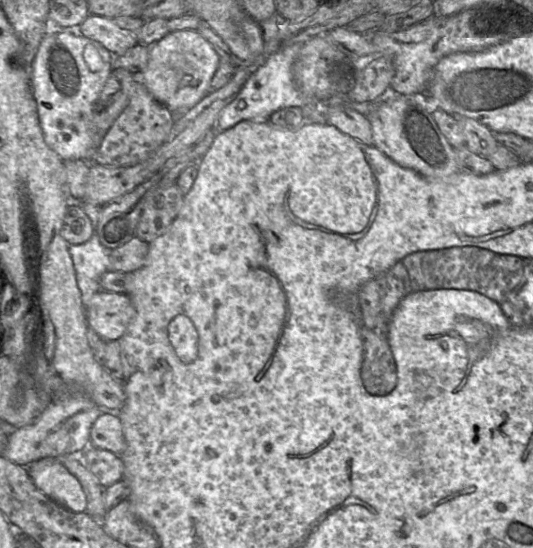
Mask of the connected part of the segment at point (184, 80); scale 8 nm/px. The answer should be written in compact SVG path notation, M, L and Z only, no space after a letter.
M179 30L169 32L149 47L147 67L137 77L157 101L180 115L194 108L211 91L211 80L219 64L219 55L198 31Z

